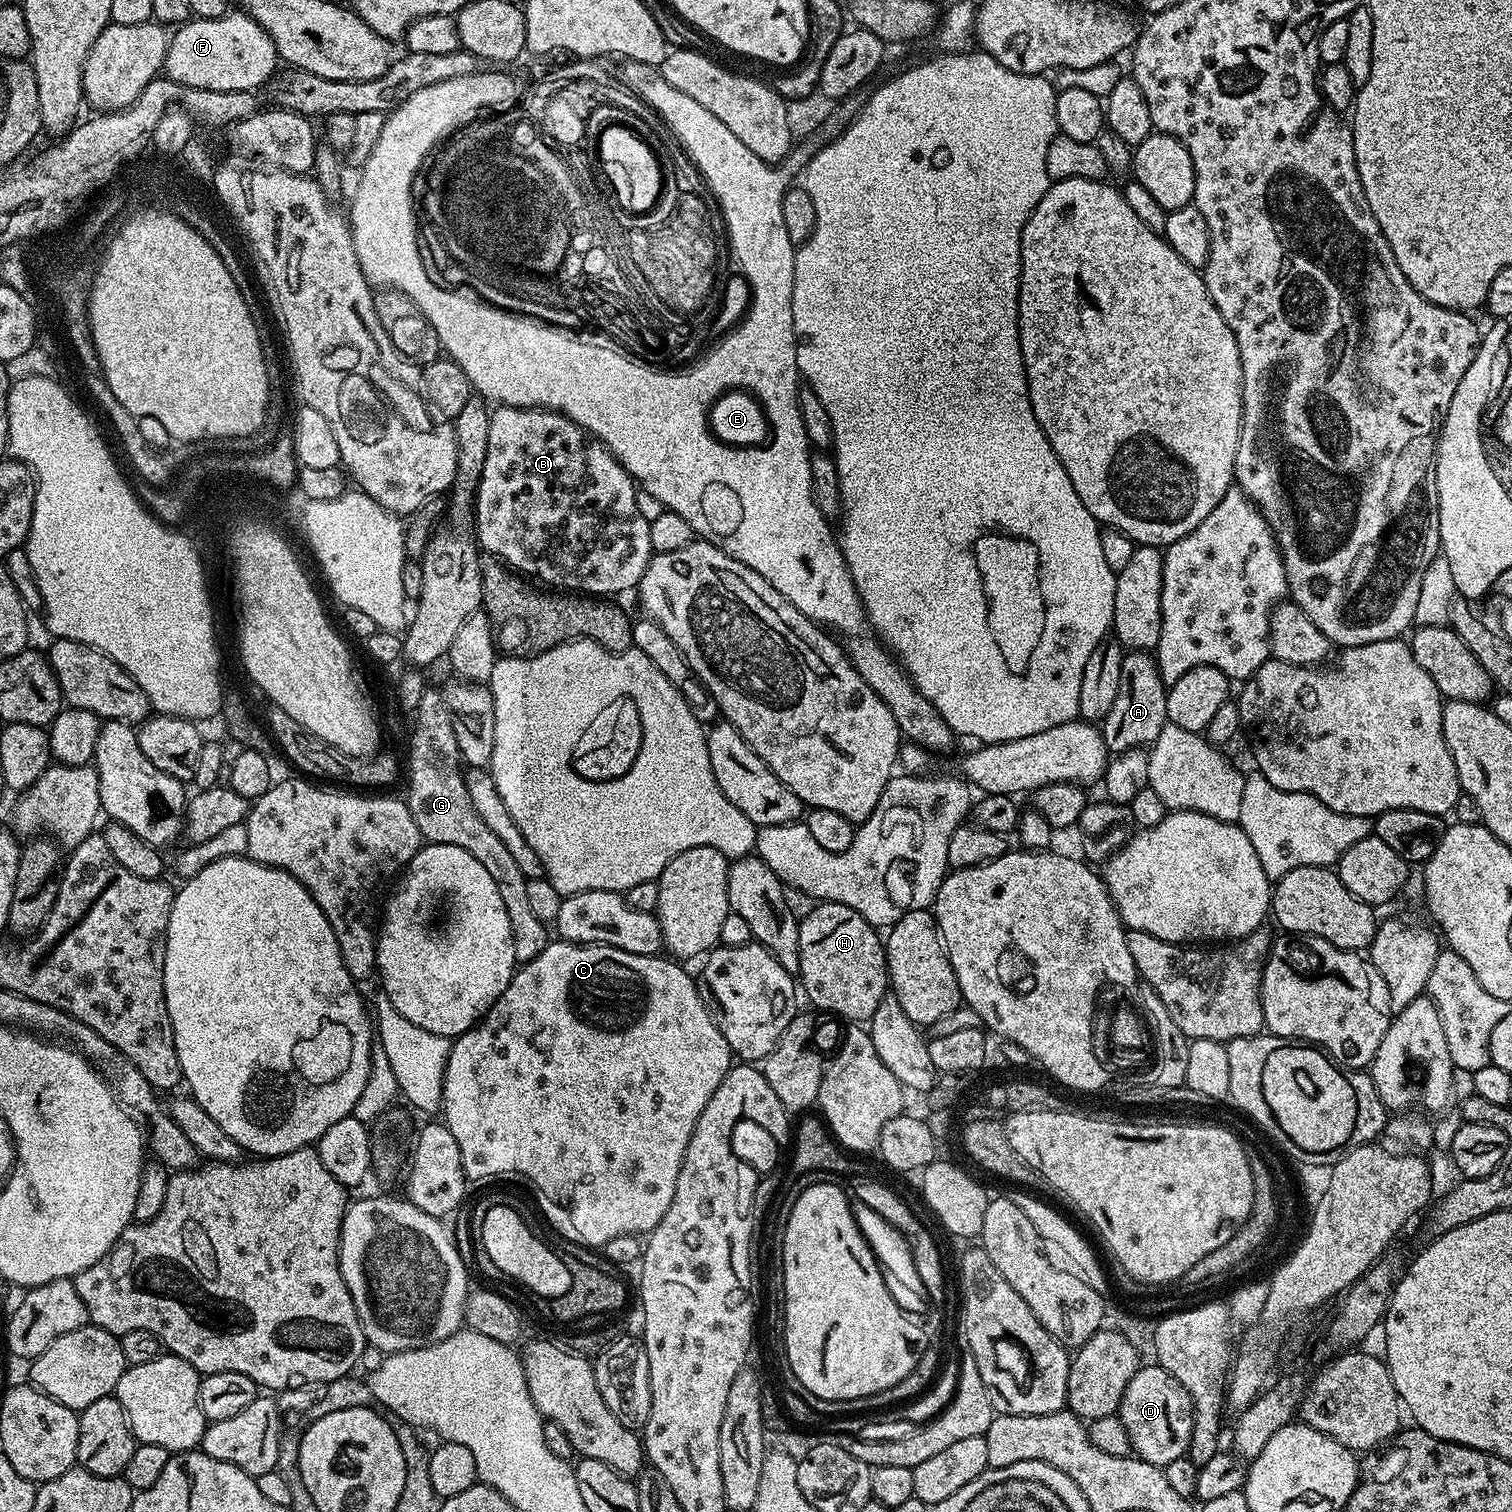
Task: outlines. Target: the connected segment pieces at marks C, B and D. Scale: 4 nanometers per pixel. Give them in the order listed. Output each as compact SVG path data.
M553 939L538 958L517 967L506 990L483 1020L472 1031L452 1040L446 1062L442 1122L450 1134L454 1134L454 1142L458 1142L465 1177L469 1181L484 1180L487 1176L504 1176L507 1172L525 1176L540 1191L544 1199L543 1215L551 1227L563 1239L593 1250L622 1234L650 1233L662 1222L666 1210L672 1205L678 1186L678 1170L694 1126L702 1110L706 1110L706 1102L710 1102L714 1090L722 1086L722 1078L726 1078L728 1069L734 1064L730 1046L706 1010L693 973L691 976L686 969L679 968L684 966L675 959L663 960L662 957L660 954L630 954L605 944L570 944L566 940Z
M500 406L491 413L489 422L490 434L486 460L477 484L474 503L474 522L476 520L474 536L479 547L487 555L496 557L517 573L528 578L535 578L541 585L551 586L556 590L571 590L573 593L587 594L593 598L616 598L619 592L628 592L631 588L633 591L639 585L642 574L648 563L652 561L654 553L650 546L649 517L644 516L639 502L636 501L638 485L627 470L616 461L615 454L605 444L601 444L592 433L575 424L570 417L563 416L560 412L549 412L547 408Z
M1145 1363L1134 1378L1130 1378L1118 1415L1130 1434L1132 1451L1139 1459L1150 1462L1155 1468L1165 1468L1174 1458L1188 1455L1190 1434L1194 1430L1192 1399L1186 1386L1159 1364Z

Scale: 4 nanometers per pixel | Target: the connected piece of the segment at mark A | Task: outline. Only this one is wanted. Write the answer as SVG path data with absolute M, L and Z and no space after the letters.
M1128 652L1122 662L1121 681L1114 706L1102 721L1104 741L1109 753L1119 754L1135 748L1147 749L1162 733L1164 724L1168 723L1166 698L1168 688L1156 665L1152 652Z

